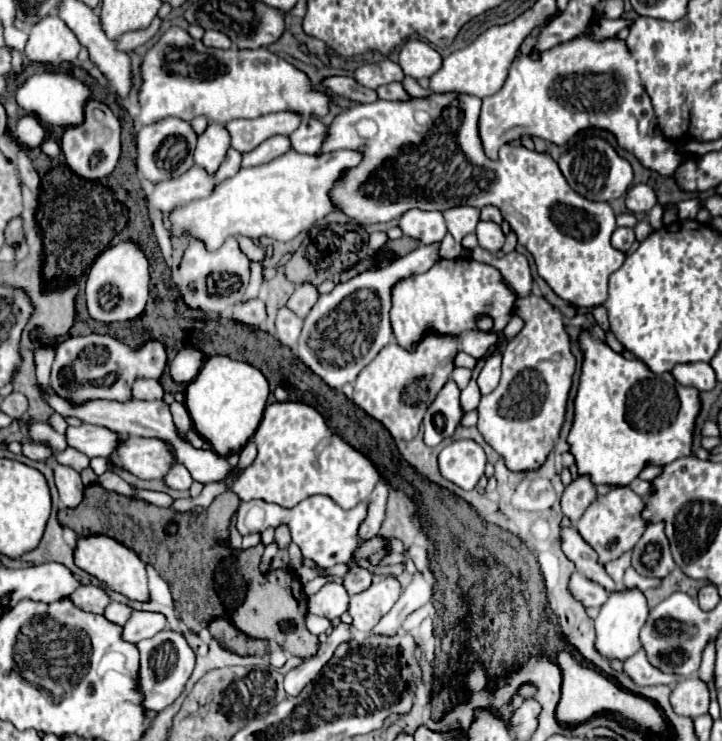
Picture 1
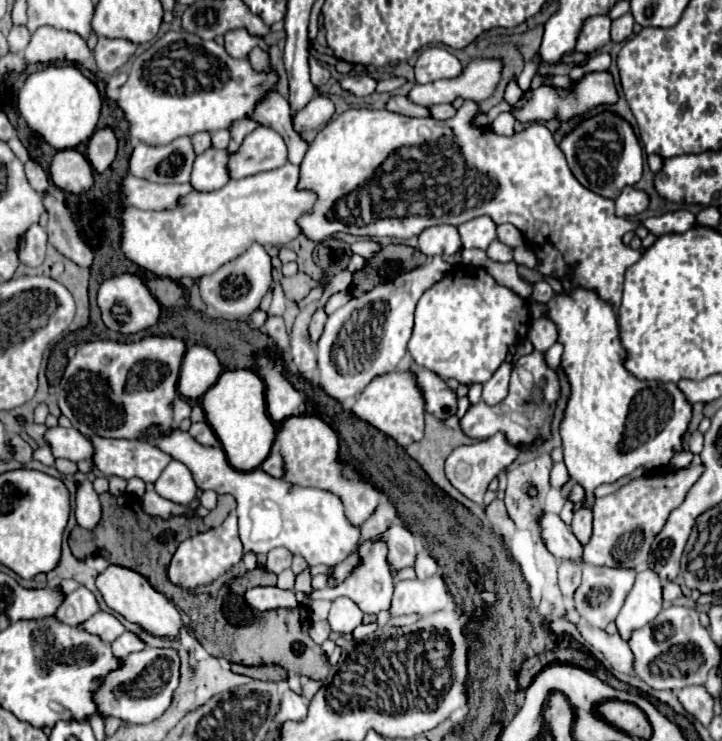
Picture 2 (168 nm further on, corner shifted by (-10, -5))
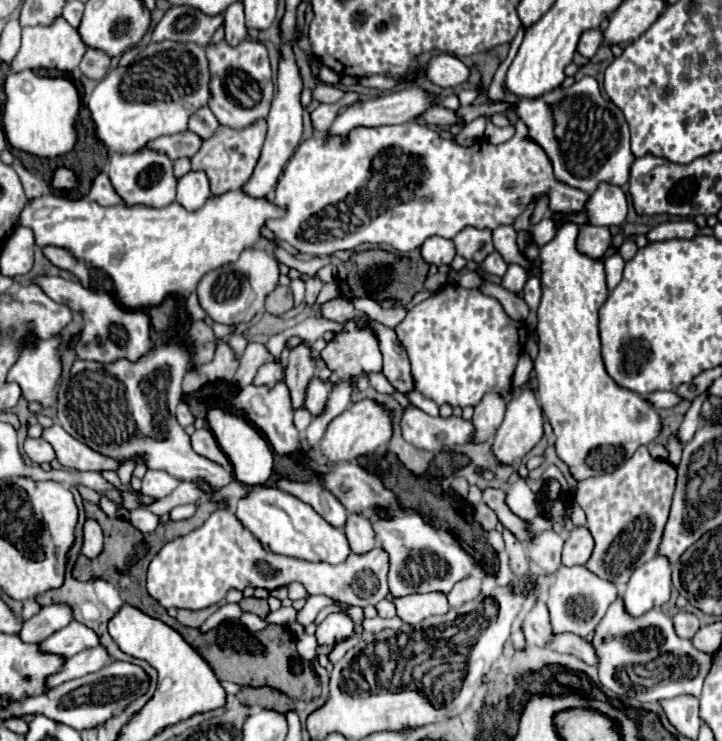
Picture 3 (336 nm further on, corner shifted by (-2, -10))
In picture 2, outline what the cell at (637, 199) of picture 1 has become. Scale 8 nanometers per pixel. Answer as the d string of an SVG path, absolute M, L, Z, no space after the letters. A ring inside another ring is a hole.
M626 186L616 200L616 214L618 216L636 216L636 214L646 212L648 206L650 206L650 198L644 190Z

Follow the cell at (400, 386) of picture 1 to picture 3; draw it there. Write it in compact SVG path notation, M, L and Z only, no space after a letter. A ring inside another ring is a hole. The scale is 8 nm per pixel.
M364 399L364 401L354 403L352 407L348 407L344 413L340 413L336 419L332 419L328 423L328 429L320 441L320 449L328 463L352 461L352 459L358 459L360 455L368 455L372 451L384 451L390 437L392 437L390 415L374 401Z

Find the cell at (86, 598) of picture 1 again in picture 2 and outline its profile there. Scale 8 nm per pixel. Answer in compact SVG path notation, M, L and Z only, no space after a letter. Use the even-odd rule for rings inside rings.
M80 586L78 590L70 592L70 594L64 598L62 606L58 608L58 612L56 612L54 616L56 616L60 622L64 622L64 624L74 626L74 624L86 622L86 620L92 618L96 612L100 612L100 606L98 606L98 602L96 602L96 596L94 596L88 588Z

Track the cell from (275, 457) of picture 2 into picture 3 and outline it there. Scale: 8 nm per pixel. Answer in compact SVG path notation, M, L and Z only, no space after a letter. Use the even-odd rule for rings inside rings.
M280 479L278 487L298 499L302 499L304 503L308 503L322 519L326 519L332 527L336 529L344 529L346 523L346 511L342 507L342 503L324 487L320 487L318 483L294 483L288 479Z

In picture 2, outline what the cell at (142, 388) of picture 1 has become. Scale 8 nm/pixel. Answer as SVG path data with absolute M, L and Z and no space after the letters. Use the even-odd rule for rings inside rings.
M176 398L176 402L172 402L172 410L174 410L174 422L180 424L184 418L190 416L190 404L182 398Z

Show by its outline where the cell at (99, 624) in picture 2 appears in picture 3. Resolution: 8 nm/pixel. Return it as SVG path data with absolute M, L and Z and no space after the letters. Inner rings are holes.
M72 621L64 629L52 633L48 639L44 639L38 647L40 647L40 653L72 657L84 649L96 647L98 643L100 643L98 635L92 629L88 629L86 625L82 625L78 621Z

